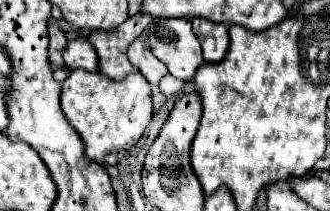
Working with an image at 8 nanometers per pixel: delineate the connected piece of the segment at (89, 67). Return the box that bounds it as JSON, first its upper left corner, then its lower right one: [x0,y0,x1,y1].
[63,38,97,72]

